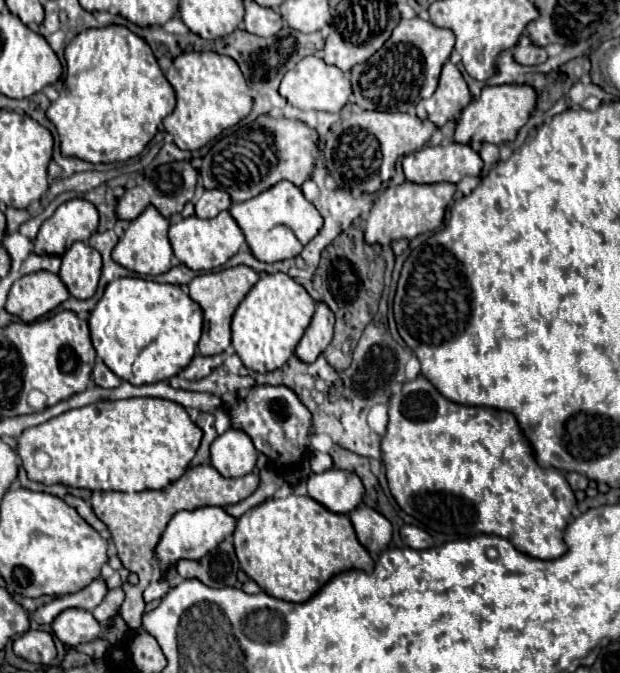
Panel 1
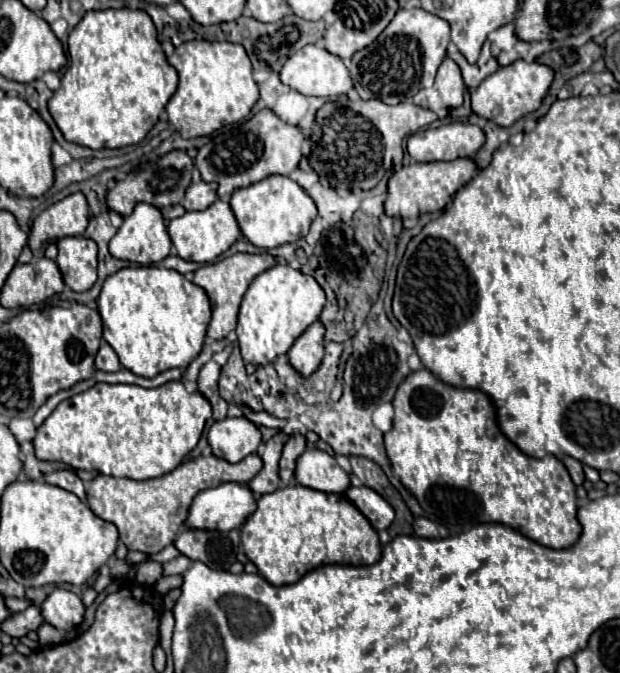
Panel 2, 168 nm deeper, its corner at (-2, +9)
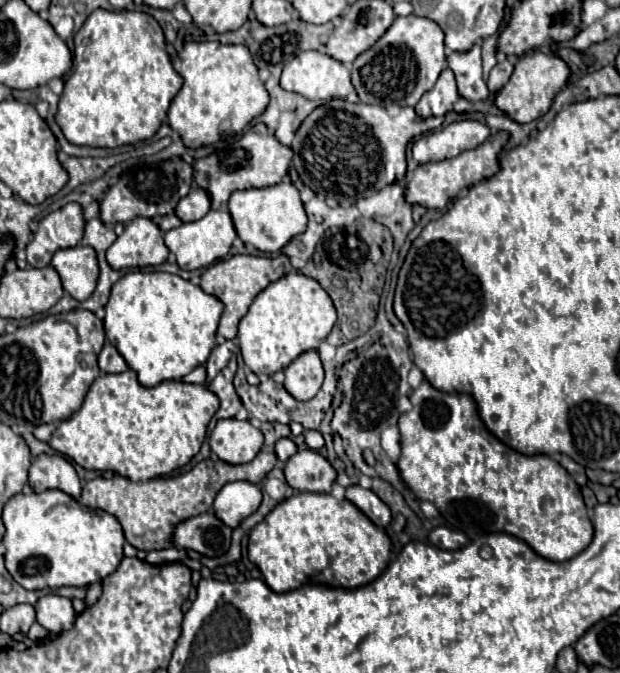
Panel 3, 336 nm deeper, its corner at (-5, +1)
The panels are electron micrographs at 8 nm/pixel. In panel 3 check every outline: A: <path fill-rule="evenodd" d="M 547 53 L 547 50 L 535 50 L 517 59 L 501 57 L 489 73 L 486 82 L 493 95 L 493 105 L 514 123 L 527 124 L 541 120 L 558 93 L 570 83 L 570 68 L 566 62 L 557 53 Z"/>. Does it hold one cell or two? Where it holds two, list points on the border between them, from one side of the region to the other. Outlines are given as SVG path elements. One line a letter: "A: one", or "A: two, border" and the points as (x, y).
A: two, border (515, 59), (513, 62), (514, 69), (508, 80), (492, 92)

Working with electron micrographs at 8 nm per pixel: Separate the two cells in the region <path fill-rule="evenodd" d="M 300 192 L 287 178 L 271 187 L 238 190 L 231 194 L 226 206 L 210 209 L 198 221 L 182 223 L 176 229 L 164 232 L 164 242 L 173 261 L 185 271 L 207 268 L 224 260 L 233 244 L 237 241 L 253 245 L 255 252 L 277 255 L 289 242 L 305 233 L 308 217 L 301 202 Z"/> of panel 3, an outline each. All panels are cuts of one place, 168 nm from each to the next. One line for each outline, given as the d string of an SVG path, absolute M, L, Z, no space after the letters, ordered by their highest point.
M291 178L284 179L281 183L271 185L271 187L233 192L227 206L237 230L237 241L241 242L243 246L246 246L245 243L253 245L255 252L270 255L281 253L289 242L305 233L308 225L307 213L299 194L300 192L291 182Z
M228 206L222 208L210 209L207 215L198 221L190 221L190 223L182 223L176 229L166 231L164 234L164 242L173 261L176 265L185 271L193 271L195 269L207 268L224 260L233 244L237 242L237 230L233 224L233 218L228 211Z

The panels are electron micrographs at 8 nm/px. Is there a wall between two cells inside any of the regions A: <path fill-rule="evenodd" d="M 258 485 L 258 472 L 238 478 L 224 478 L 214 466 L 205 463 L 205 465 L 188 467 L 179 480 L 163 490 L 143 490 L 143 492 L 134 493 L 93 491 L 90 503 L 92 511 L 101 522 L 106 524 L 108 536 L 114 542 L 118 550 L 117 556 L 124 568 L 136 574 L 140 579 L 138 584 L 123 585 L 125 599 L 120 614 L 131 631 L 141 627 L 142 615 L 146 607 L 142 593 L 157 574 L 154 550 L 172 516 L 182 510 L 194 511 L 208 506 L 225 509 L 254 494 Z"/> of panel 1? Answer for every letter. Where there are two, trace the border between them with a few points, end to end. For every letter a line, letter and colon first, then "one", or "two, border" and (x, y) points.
A: one

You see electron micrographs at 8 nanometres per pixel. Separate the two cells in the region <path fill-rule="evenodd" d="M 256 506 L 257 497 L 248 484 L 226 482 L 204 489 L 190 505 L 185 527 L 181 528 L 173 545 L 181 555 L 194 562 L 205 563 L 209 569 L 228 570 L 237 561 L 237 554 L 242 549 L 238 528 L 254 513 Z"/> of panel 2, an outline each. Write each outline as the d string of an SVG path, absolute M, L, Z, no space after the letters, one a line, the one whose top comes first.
M237 482L220 483L216 487L200 491L190 505L185 527L190 529L218 530L228 532L243 526L243 523L256 510L257 497L248 484Z
M183 527L173 545L181 555L205 563L209 569L228 570L242 549L241 531L238 528L220 532Z

